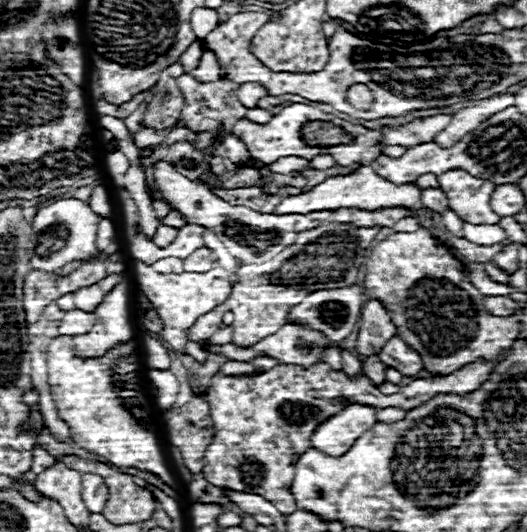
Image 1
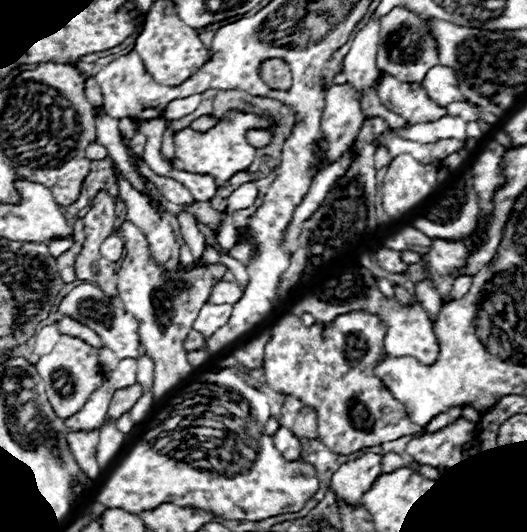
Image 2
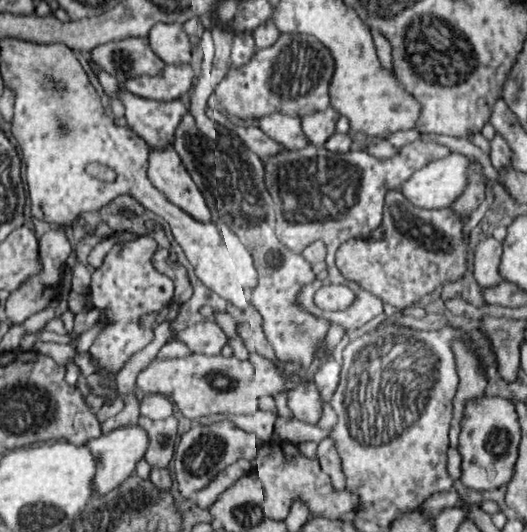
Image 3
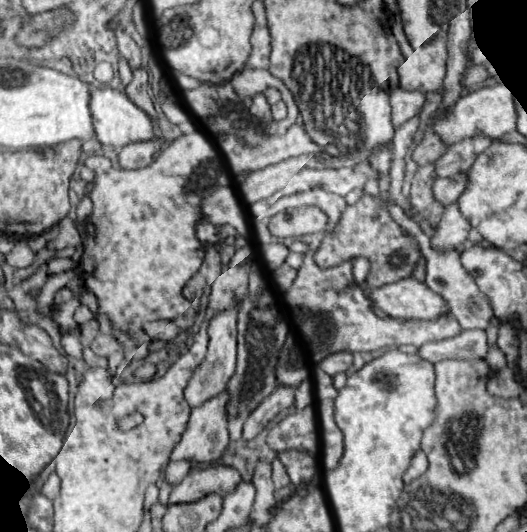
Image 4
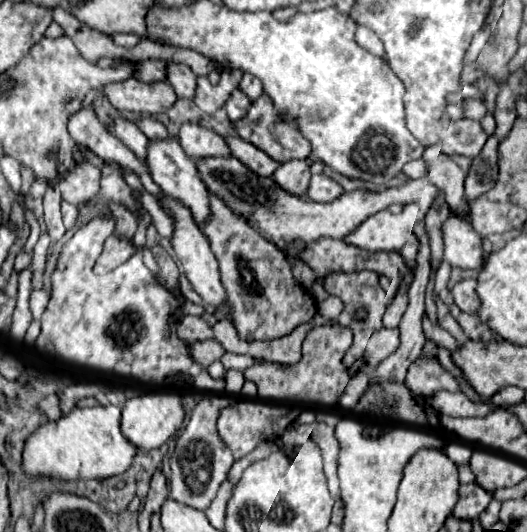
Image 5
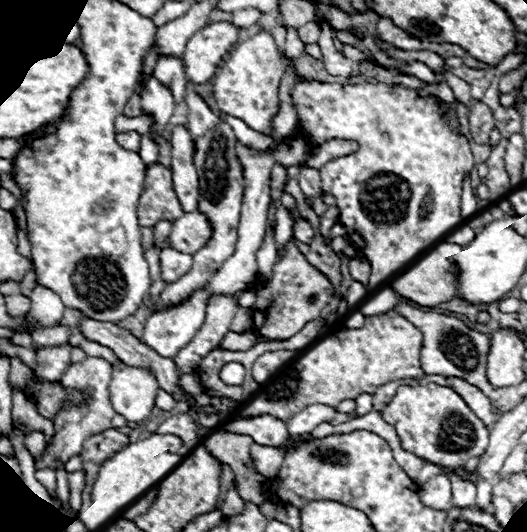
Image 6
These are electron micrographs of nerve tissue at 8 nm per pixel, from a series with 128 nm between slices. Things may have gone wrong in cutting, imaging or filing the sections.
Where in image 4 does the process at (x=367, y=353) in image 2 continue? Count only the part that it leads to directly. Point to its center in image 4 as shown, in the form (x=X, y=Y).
(x=366, y=229)

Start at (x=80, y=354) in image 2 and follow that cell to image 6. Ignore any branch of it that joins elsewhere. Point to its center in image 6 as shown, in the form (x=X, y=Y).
(x=433, y=423)

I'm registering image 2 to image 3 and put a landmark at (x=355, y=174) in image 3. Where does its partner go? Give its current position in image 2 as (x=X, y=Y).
(x=360, y=288)

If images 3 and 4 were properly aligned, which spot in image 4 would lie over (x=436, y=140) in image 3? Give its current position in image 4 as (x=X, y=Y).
(x=439, y=346)

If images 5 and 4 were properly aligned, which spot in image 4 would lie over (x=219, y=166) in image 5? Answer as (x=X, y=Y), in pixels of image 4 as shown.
(x=266, y=394)

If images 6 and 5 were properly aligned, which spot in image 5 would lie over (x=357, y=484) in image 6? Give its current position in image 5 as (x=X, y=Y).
(x=379, y=466)

